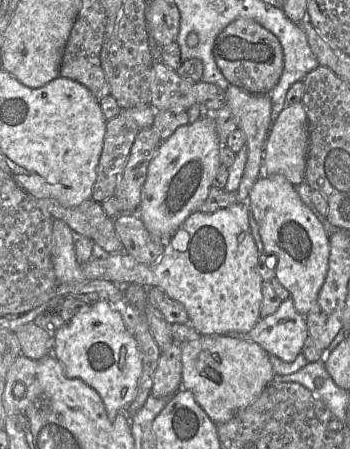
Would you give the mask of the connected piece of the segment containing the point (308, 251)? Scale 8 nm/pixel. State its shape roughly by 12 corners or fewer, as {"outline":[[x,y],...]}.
{"outline":[[282,175],[249,197],[296,311],[314,307],[329,235]]}

